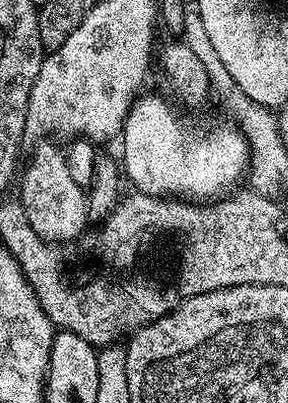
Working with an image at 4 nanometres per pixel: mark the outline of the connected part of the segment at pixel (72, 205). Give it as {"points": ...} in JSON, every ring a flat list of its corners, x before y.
{"points":[[41,140,36,143,37,146,33,150,33,155,29,158,29,163,24,163,23,169,20,171,19,174,19,182,21,178,21,195,19,195,19,201,21,207,27,212,27,220,31,224,31,228,33,231,38,234,44,242,71,242,81,237,82,234,86,233,87,227,85,226,89,222,89,198,87,195,86,187,80,186,79,184,75,184,75,180,71,176,71,172,67,172,67,164,65,163,65,156,62,150,62,147,52,146,52,141,49,140]]}

